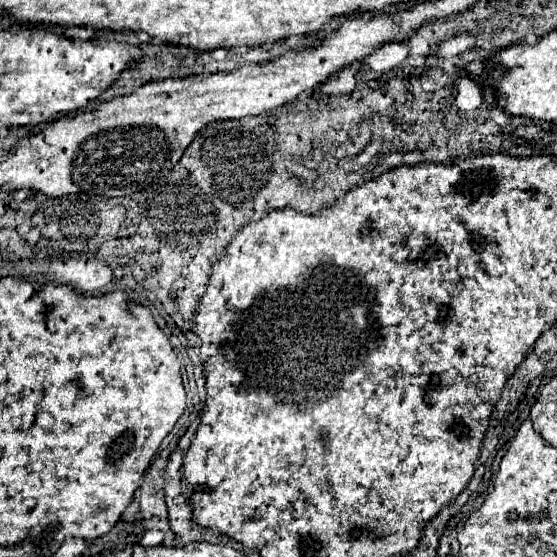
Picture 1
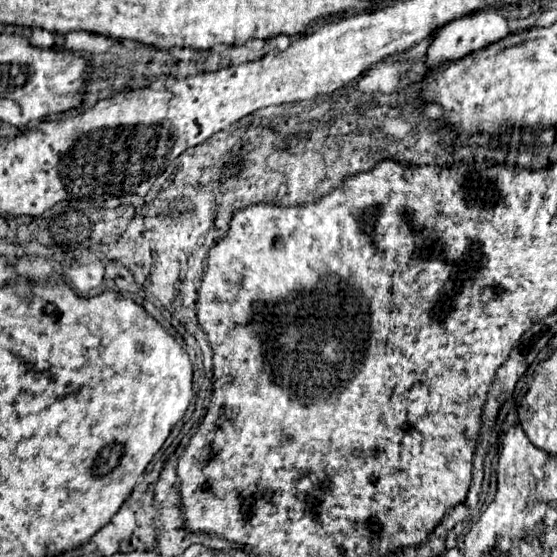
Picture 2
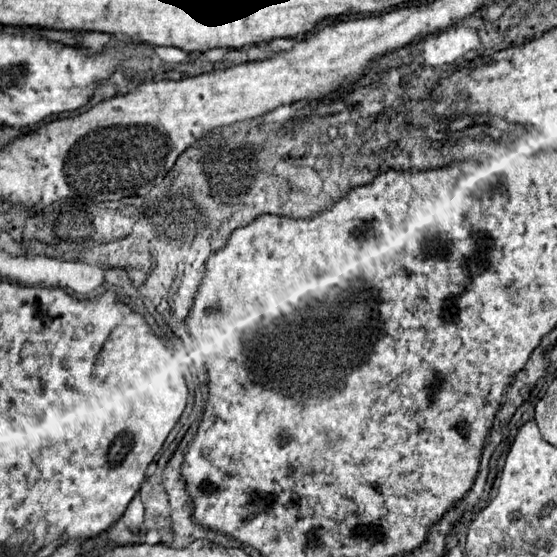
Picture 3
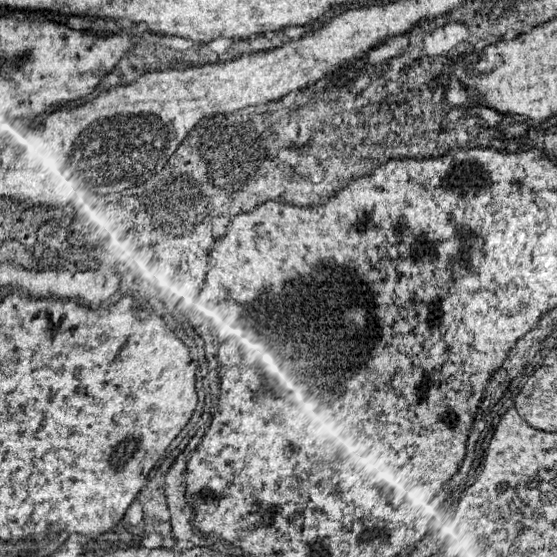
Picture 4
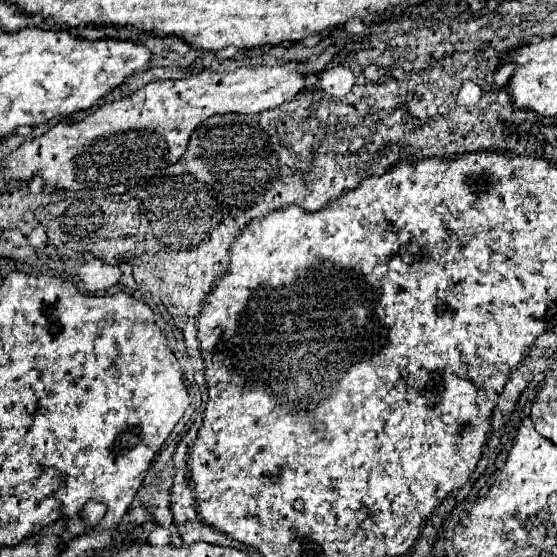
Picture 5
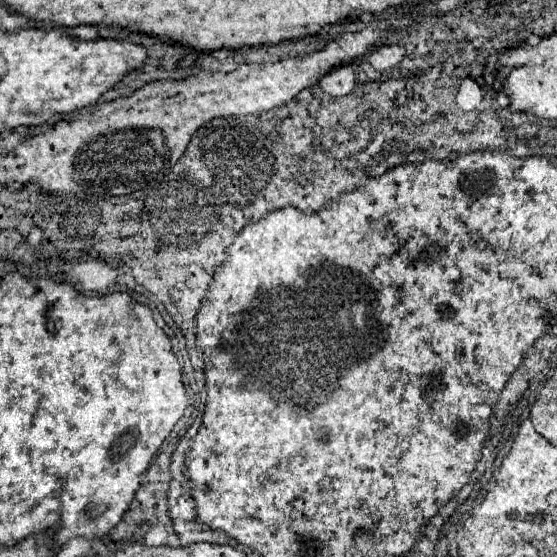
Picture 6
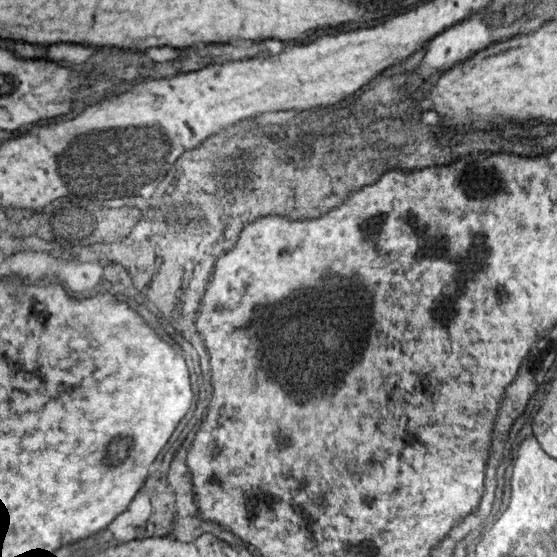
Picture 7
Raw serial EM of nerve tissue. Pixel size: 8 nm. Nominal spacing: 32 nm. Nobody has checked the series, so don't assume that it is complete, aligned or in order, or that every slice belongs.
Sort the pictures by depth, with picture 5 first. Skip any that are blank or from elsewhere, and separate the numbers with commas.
5, 6, 1, 4, 3, 7, 2

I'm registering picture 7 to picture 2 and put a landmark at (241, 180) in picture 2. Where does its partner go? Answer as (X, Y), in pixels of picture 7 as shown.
(247, 192)

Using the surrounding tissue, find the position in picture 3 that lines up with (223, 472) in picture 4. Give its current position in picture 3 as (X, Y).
(221, 464)

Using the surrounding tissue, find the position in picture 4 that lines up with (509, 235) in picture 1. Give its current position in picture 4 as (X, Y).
(495, 230)

